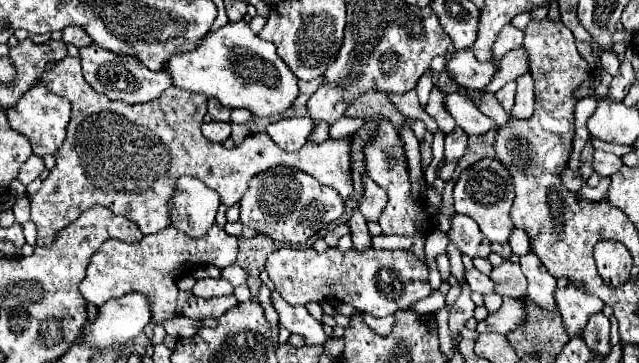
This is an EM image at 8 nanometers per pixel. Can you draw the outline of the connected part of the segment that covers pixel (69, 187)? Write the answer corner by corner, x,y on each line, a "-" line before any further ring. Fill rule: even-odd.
63,58
55,64
53,70
43,74
43,86
47,86
57,96
63,96
71,102
71,122
67,126
67,138
61,148
55,152
55,168
43,180
41,188
29,196
31,200
31,222
37,226
37,244
35,246
51,246
55,236
71,222
75,222
85,210
101,204
111,208
115,214
129,214
141,228
143,234
153,234
169,226
171,214
171,192
175,192
175,180
179,176
195,176
205,186
215,190
221,196
225,206
237,204
253,176
265,172
275,166
287,166
301,172
307,172
315,180
325,186
335,188
341,198
351,196
351,178
349,178
349,138
327,140
323,144
305,144
297,152
281,150
265,132
249,134
239,146
233,150
225,148
223,144
211,142
201,134
203,116
207,114
207,98
203,94
191,94
179,90
175,86
167,88
163,96
145,102
145,104
125,104
121,100
111,100
103,94
97,94
85,80
81,72
79,58

